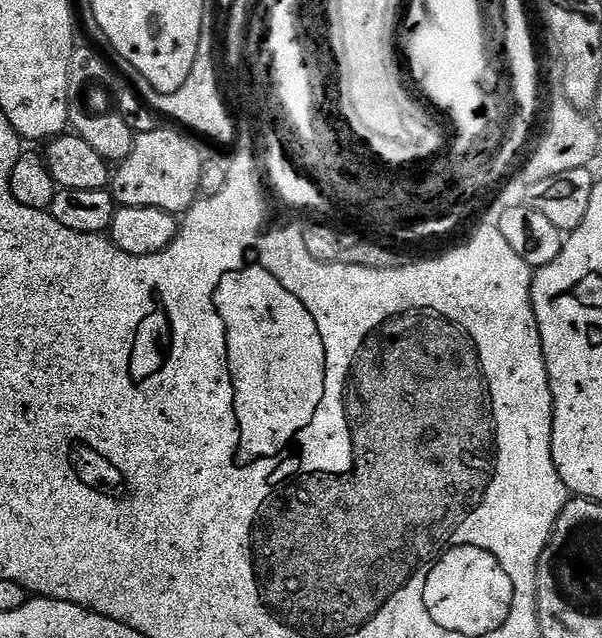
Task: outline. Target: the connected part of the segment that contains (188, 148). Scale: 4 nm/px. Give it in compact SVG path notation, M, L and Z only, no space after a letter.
M174 130L139 133L132 152L124 161L117 163L113 171L114 201L119 207L151 206L171 212L185 212L199 197L203 161L204 155L184 135Z

